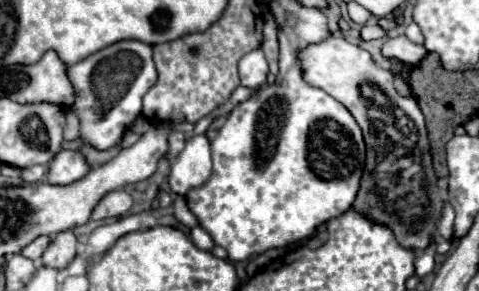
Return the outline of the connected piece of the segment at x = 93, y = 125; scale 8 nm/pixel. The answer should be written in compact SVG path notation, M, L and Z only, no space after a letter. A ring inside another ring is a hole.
M119 41L99 53L67 67L75 85L75 109L81 119L81 137L95 149L109 149L141 115L143 95L155 85L157 71L151 59L151 47L141 41Z

